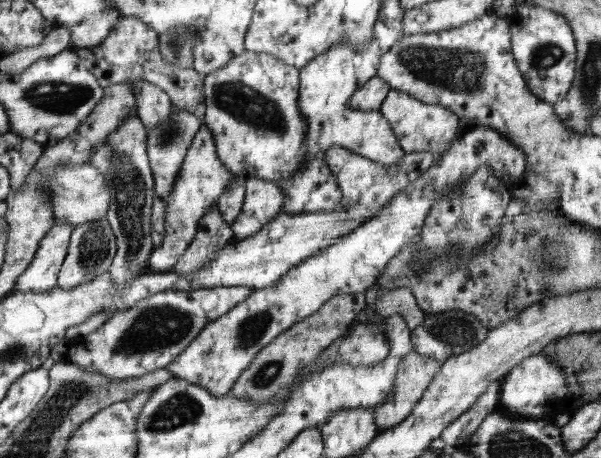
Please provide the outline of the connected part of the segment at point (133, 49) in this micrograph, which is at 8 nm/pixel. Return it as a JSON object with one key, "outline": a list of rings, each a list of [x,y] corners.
{"outline":[[[123,16],[100,45],[95,45],[90,49],[73,47],[70,49],[82,58],[83,65],[94,73],[95,79],[104,89],[111,84],[127,83],[135,78],[143,78],[165,91],[172,105],[177,108],[183,108],[199,117],[204,113],[206,107],[203,94],[204,76],[194,68],[181,68],[167,62],[161,54],[158,31],[135,16]]]}

